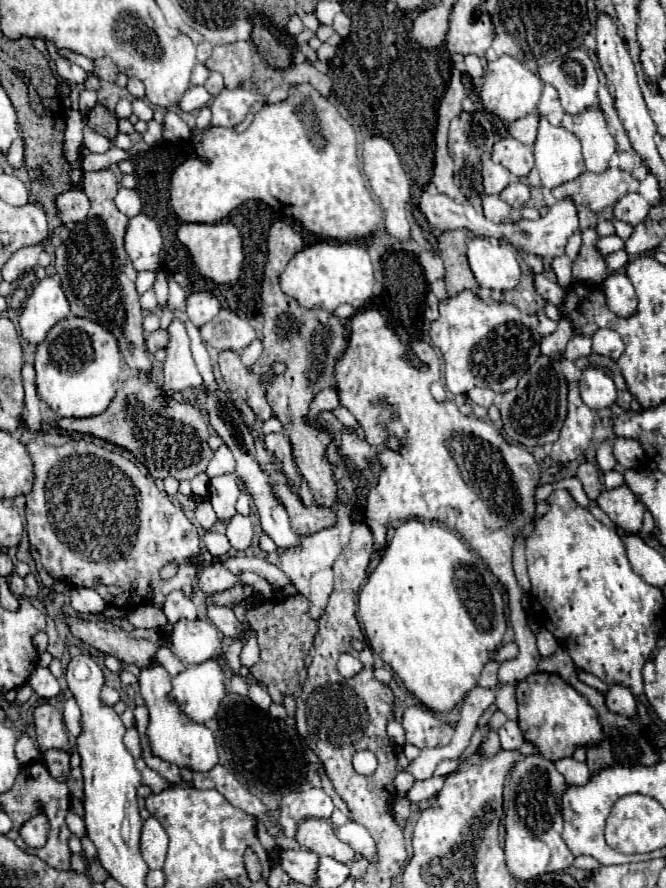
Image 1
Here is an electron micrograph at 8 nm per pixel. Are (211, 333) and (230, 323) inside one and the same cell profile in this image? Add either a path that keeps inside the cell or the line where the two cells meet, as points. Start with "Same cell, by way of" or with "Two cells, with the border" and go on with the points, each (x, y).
Same cell, by way of (220, 328)

